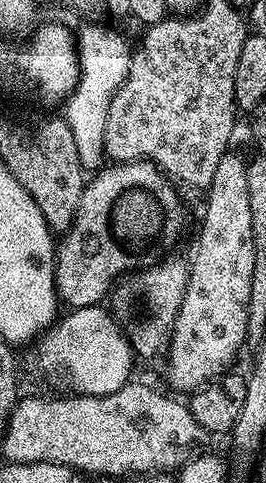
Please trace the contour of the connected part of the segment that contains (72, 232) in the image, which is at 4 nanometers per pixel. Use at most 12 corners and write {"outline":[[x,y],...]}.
{"outline":[[155,163],[103,166],[54,257],[70,309],[154,266],[182,231]]}

